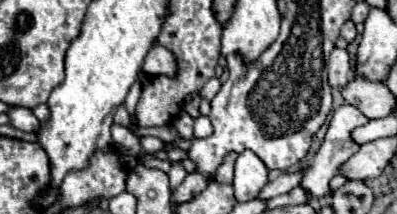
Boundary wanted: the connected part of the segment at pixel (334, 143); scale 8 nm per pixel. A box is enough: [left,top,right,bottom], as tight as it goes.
[300,104,370,198]

